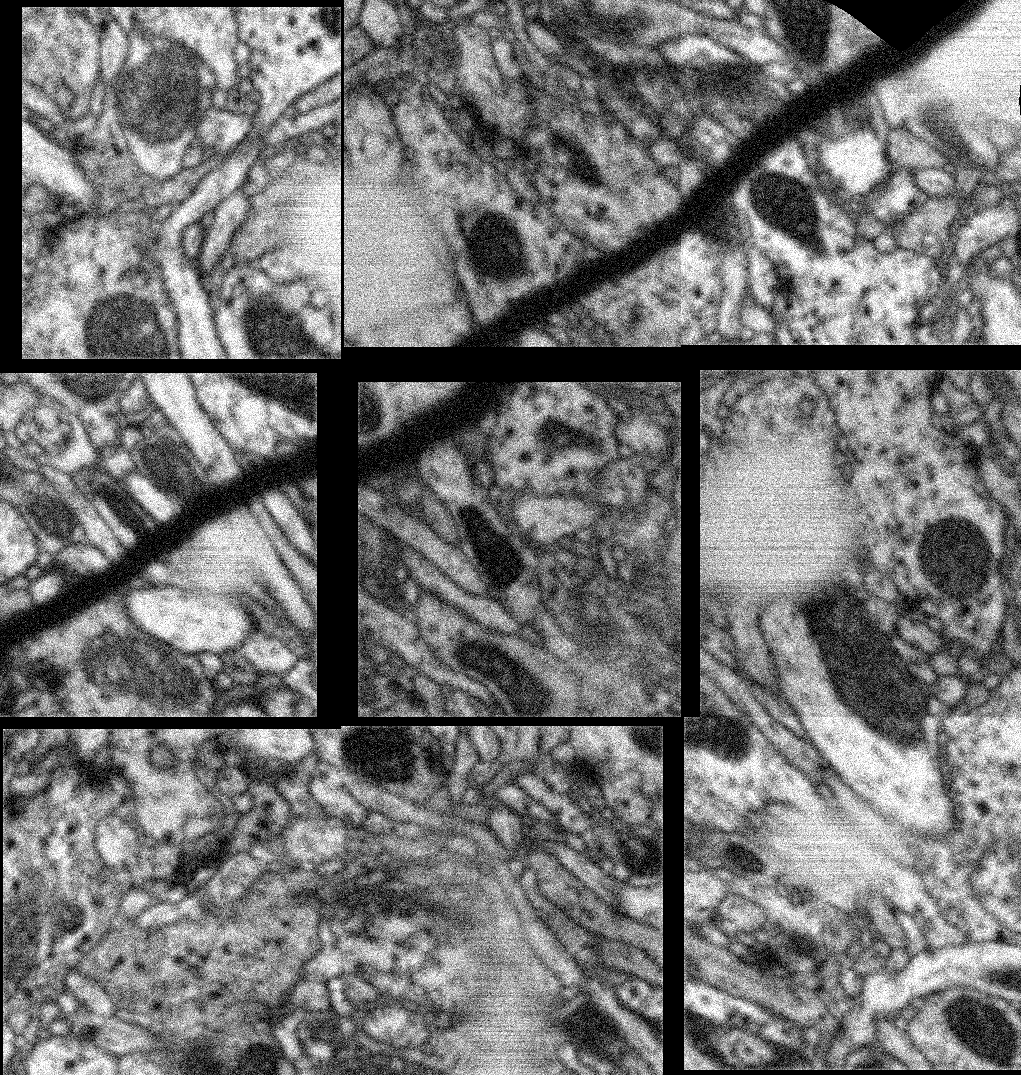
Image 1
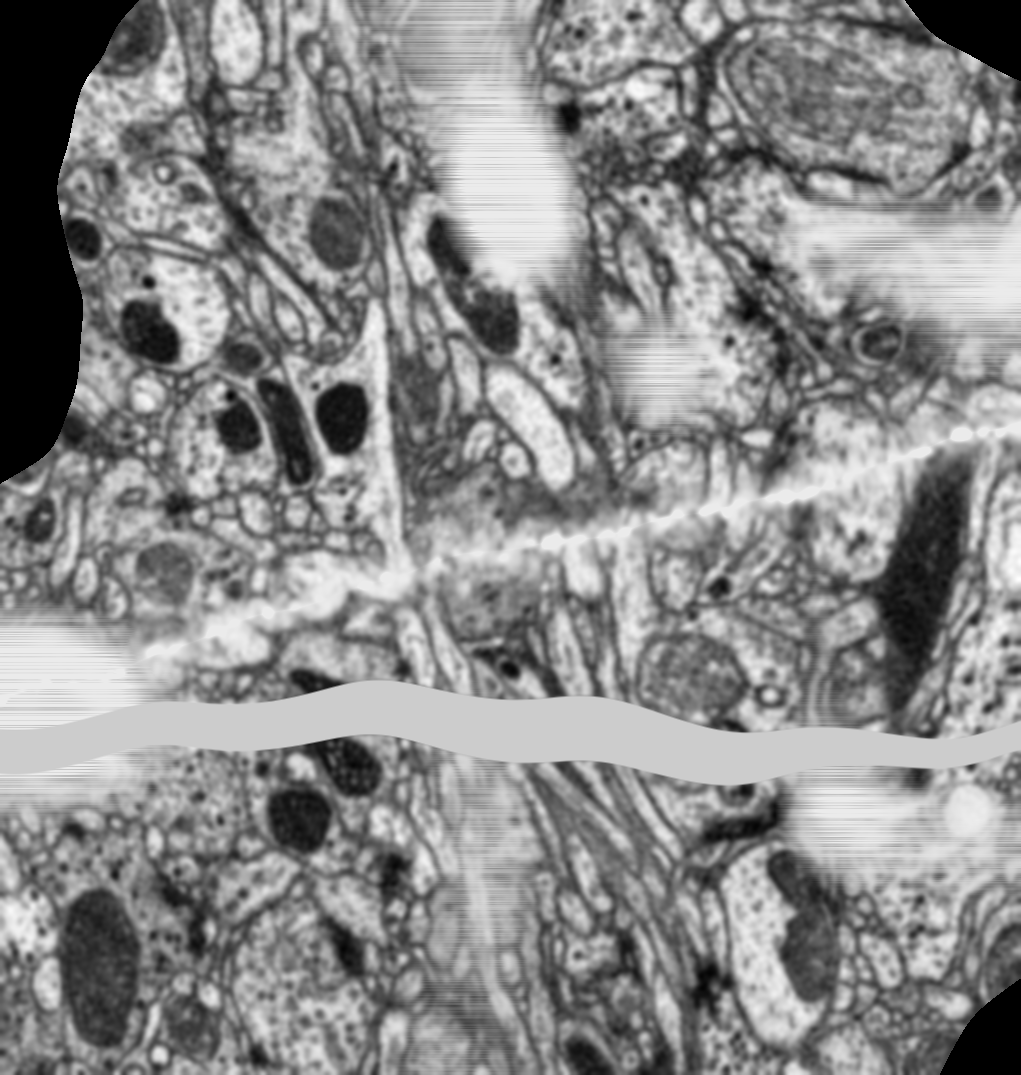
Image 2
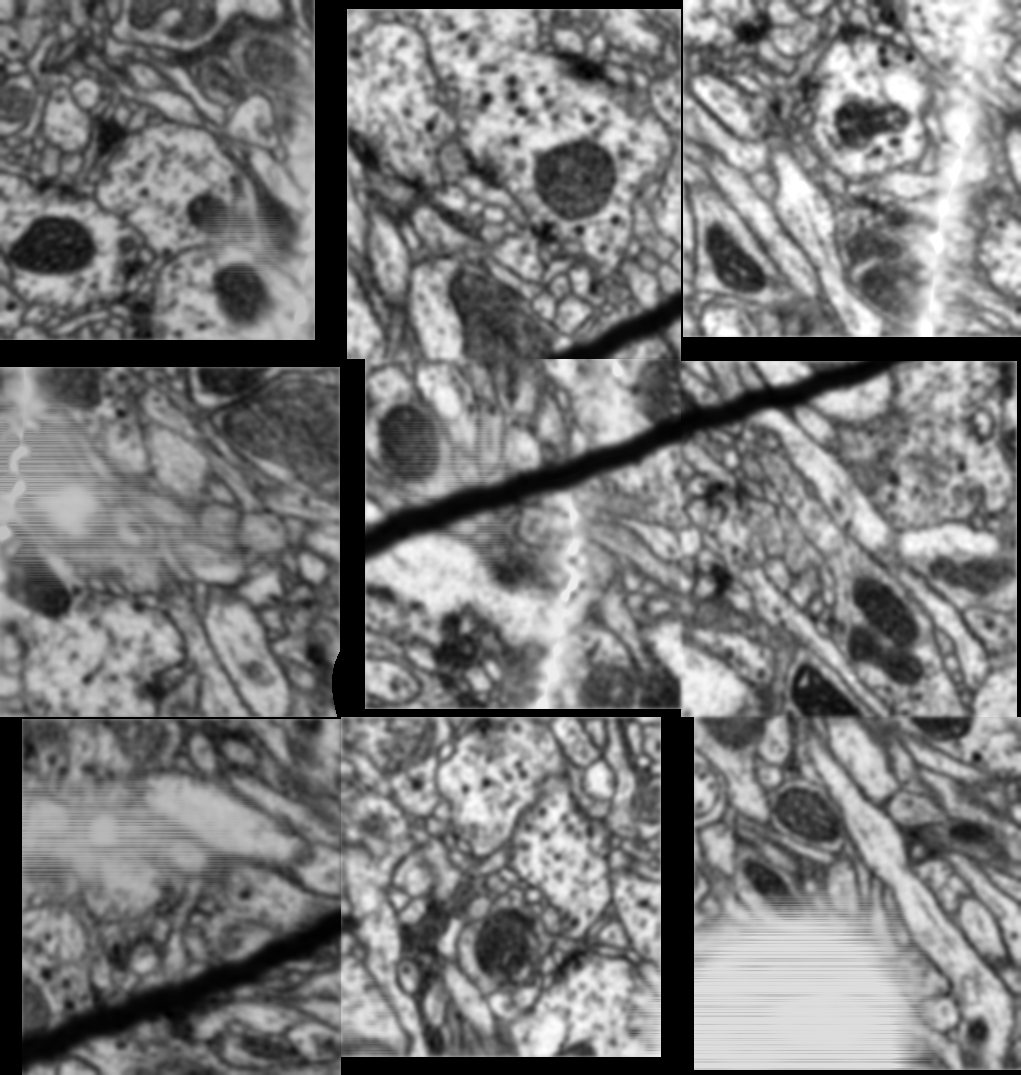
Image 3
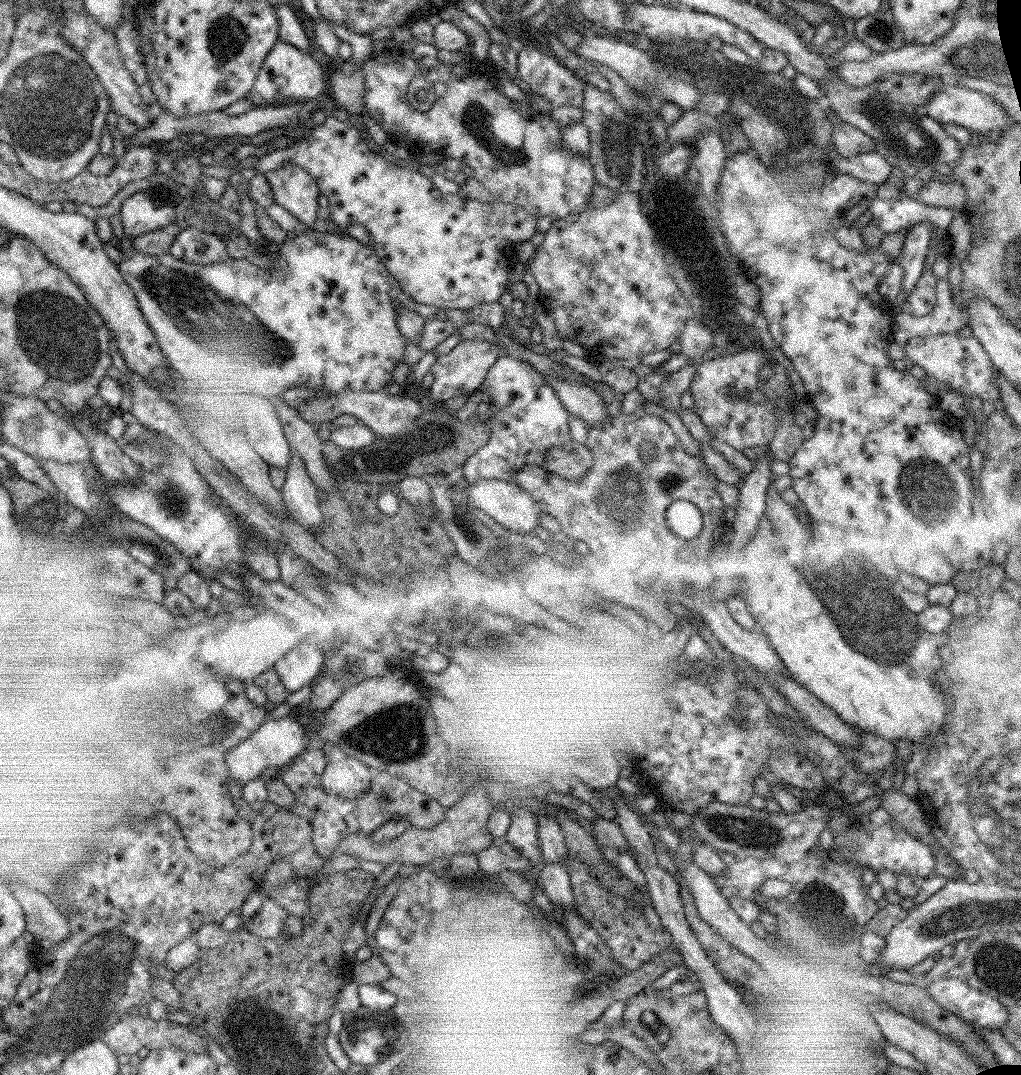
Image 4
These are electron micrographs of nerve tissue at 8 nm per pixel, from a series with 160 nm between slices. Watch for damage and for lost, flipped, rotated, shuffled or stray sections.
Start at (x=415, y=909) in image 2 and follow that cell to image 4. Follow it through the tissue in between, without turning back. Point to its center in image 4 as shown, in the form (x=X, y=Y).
(x=523, y=834)

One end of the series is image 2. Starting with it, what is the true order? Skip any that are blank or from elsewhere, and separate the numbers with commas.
2, 4, 1, 3

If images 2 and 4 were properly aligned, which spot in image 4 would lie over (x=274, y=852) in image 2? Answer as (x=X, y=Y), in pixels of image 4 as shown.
(x=363, y=848)

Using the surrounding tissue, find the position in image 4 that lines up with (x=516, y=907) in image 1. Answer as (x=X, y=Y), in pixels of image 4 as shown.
(x=557, y=897)

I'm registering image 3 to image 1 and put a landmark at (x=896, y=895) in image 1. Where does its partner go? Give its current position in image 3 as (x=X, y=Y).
(x=806, y=473)

